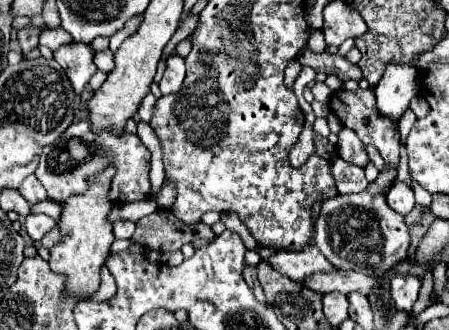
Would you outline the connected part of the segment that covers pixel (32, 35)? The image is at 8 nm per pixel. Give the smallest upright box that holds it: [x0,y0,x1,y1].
[18,23,46,53]

